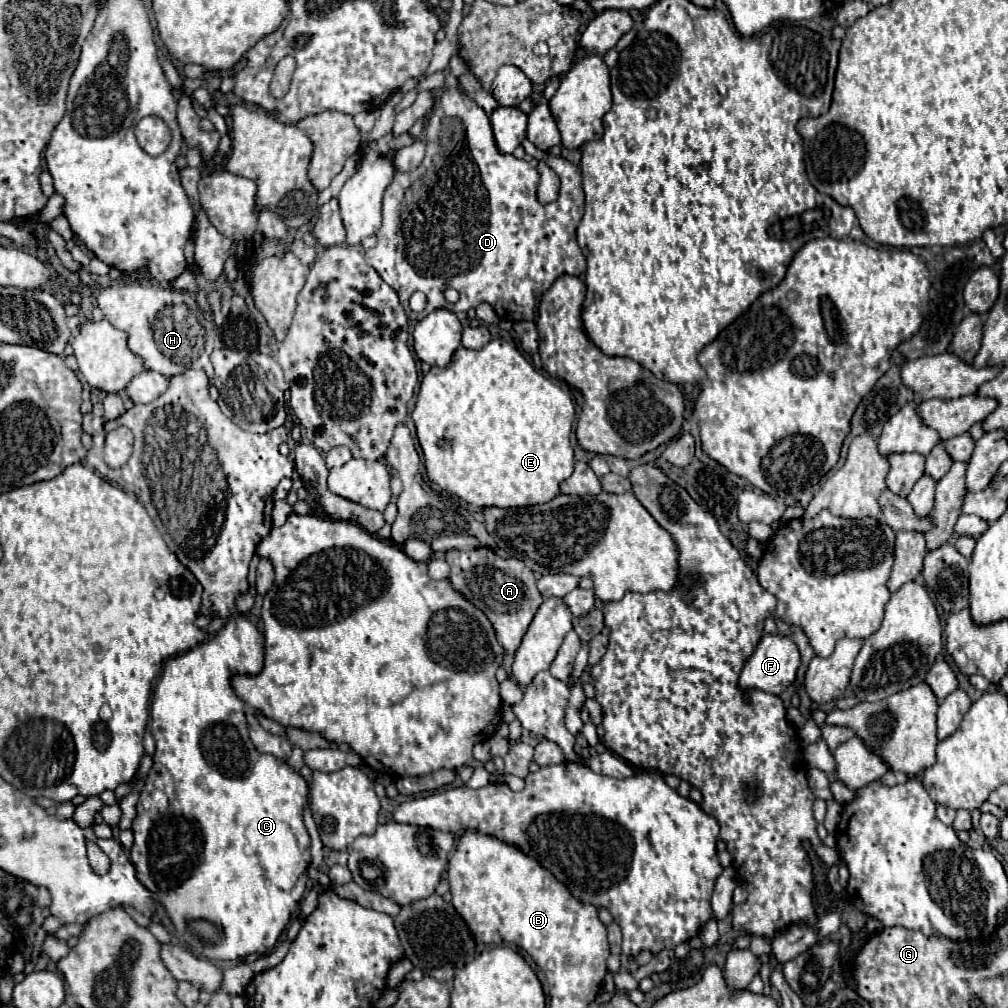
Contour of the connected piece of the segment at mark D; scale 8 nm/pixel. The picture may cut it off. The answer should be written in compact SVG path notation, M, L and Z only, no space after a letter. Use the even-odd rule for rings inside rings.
M447 90L441 96L441 104L429 122L433 122L433 126L441 126L439 152L433 156L433 166L425 172L423 178L413 184L409 180L409 172L395 172L395 178L383 198L383 226L375 234L377 246L365 252L367 264L373 266L377 274L397 292L411 320L423 320L437 308L451 310L459 320L465 320L465 314L471 308L477 308L481 302L491 304L501 320L533 320L537 306L535 302L543 292L547 292L557 276L579 276L585 272L585 256L577 244L575 234L577 224L583 216L581 168L561 156L547 154L545 162L561 178L561 188L555 202L541 206L535 196L539 162L535 158L519 160L511 154L499 154L485 110L479 108L469 96L463 92ZM447 288L455 288L461 294L461 300L457 304L445 300ZM417 290L427 296L427 306L423 312L413 312L409 308L409 298Z

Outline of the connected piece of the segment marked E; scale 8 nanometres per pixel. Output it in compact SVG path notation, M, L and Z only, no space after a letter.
M491 340L481 350L459 346L445 368L437 370L433 366L419 386L417 406L411 418L423 448L429 480L477 508L543 504L553 500L561 492L561 482L573 474L575 458L569 440L575 420L573 400L505 340Z

